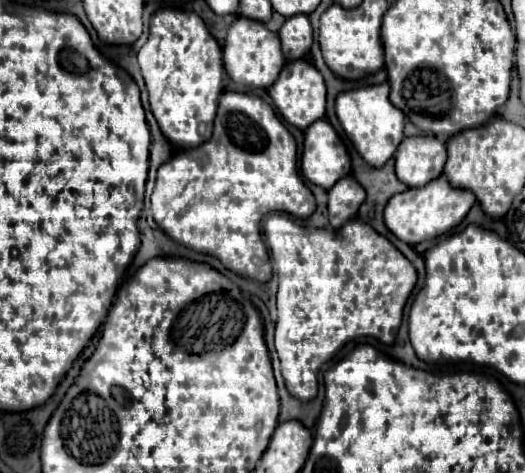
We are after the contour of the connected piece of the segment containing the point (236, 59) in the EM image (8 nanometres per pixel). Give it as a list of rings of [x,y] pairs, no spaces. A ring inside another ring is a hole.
[[[239,16],[239,20],[235,20],[227,32],[225,46],[223,46],[223,62],[233,82],[243,86],[255,86],[255,88],[269,88],[277,80],[285,64],[277,34],[267,30],[263,22],[255,22],[243,16]]]

